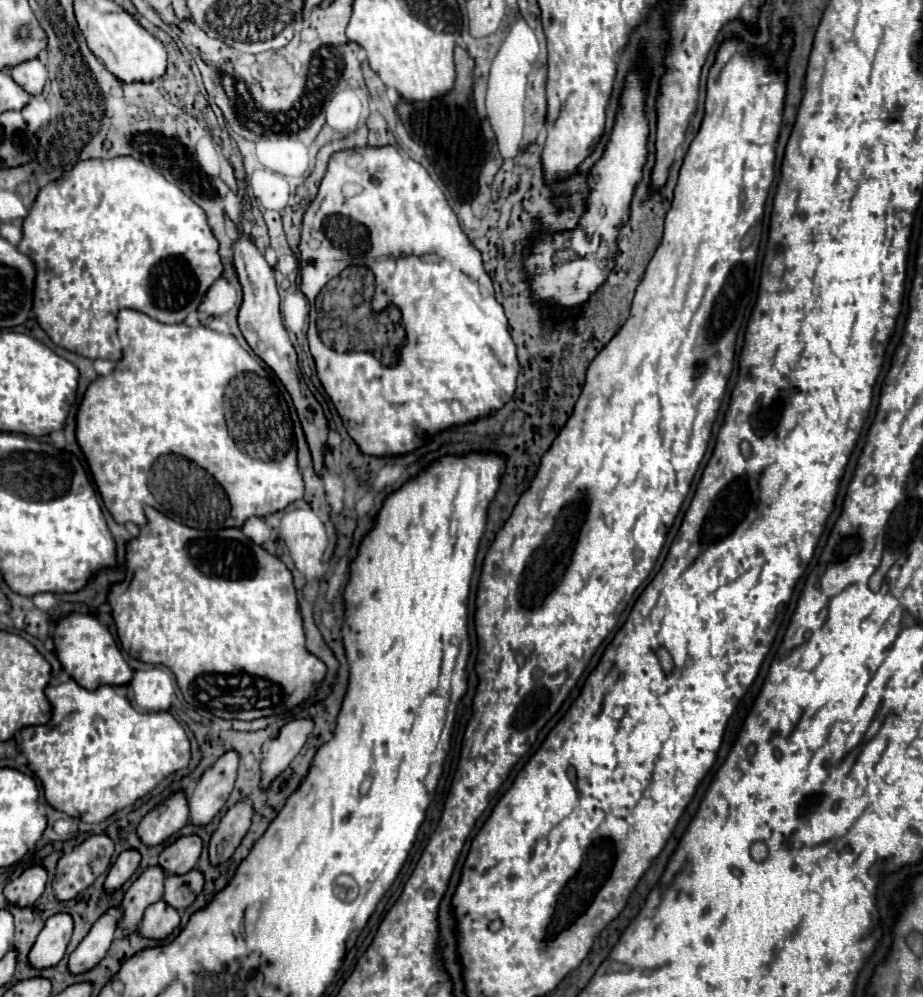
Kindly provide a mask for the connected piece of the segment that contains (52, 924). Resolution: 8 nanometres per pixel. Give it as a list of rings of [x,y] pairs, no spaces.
[[[55,914],[47,918],[43,932],[39,932],[29,952],[31,966],[43,970],[43,968],[51,968],[59,964],[69,944],[71,932],[73,932],[73,918],[69,914]]]

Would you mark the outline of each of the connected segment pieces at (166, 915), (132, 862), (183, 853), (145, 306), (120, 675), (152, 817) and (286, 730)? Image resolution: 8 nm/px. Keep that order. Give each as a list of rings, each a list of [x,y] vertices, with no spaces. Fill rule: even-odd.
[[[163,900],[151,904],[139,924],[139,936],[151,940],[165,940],[179,926],[179,914]]]
[[[137,850],[121,852],[119,858],[115,860],[115,864],[111,866],[107,878],[105,878],[105,884],[103,884],[105,892],[111,894],[111,892],[119,890],[119,888],[135,874],[135,870],[137,870],[137,866],[139,866],[139,860],[141,860],[141,856],[139,856]]]
[[[199,836],[179,838],[159,854],[159,868],[163,868],[165,874],[177,874],[177,876],[187,874],[189,870],[195,868],[199,854],[201,854]]]
[[[117,156],[111,160],[101,160],[101,158],[93,158],[93,160],[85,160],[85,162],[77,162],[75,168],[61,176],[59,180],[47,184],[45,188],[39,190],[37,200],[33,204],[33,208],[29,210],[29,216],[23,220],[23,240],[17,246],[23,254],[27,254],[29,258],[33,258],[35,266],[37,266],[37,278],[35,278],[35,300],[33,300],[33,310],[37,314],[37,322],[39,326],[49,334],[49,338],[61,346],[67,348],[71,352],[77,352],[85,358],[97,360],[97,358],[105,358],[105,360],[119,360],[123,356],[119,340],[117,340],[117,312],[121,308],[133,308],[139,310],[163,324],[179,324],[183,322],[189,312],[197,310],[199,304],[203,302],[203,296],[207,294],[207,290],[211,288],[211,284],[221,276],[223,272],[223,264],[221,264],[221,256],[219,256],[219,242],[215,240],[209,224],[207,224],[207,216],[205,212],[177,186],[171,184],[167,178],[163,178],[159,172],[155,172],[153,168],[145,166],[141,160],[135,160],[131,156]]]
[[[73,612],[65,618],[61,618],[53,632],[53,640],[55,640],[57,658],[63,664],[63,670],[79,686],[83,686],[87,690],[95,690],[103,684],[125,686],[131,682],[133,668],[125,662],[115,638],[107,630],[107,626],[103,626],[95,615]]]
[[[185,792],[173,794],[167,802],[151,810],[139,824],[137,834],[145,846],[163,844],[167,838],[177,834],[189,820]]]
[[[293,720],[279,730],[279,736],[263,744],[261,760],[261,790],[267,790],[275,778],[291,764],[291,760],[303,748],[309,732],[313,728],[311,720]]]

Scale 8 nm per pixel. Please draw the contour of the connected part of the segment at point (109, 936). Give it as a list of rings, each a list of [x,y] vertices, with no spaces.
[[[115,908],[115,910],[109,910],[107,914],[103,914],[93,924],[91,932],[81,940],[81,944],[69,956],[69,972],[71,974],[89,972],[103,960],[103,956],[107,954],[107,950],[115,938],[119,918],[121,918],[121,910]]]

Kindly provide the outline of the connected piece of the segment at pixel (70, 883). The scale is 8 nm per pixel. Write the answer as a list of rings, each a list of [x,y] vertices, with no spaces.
[[[91,836],[75,846],[57,862],[51,882],[57,900],[73,900],[81,890],[89,888],[111,864],[113,842],[109,836]]]

